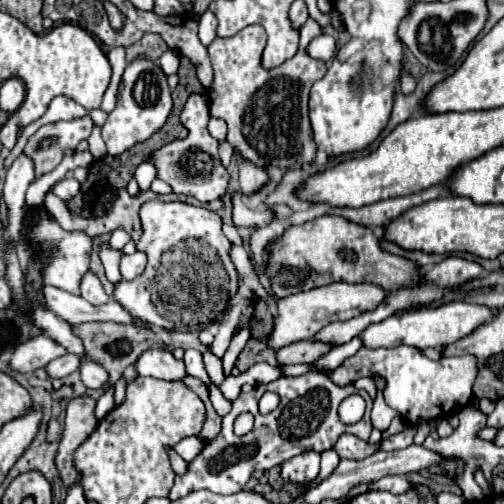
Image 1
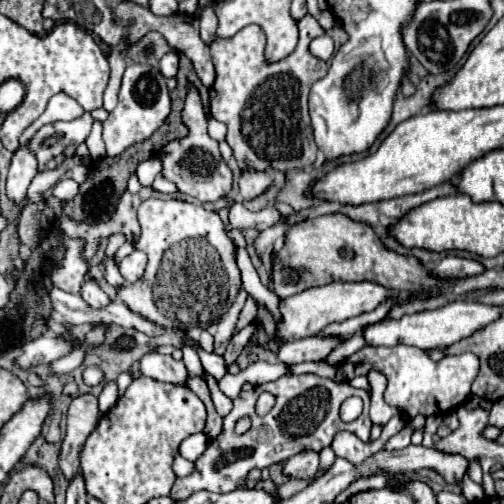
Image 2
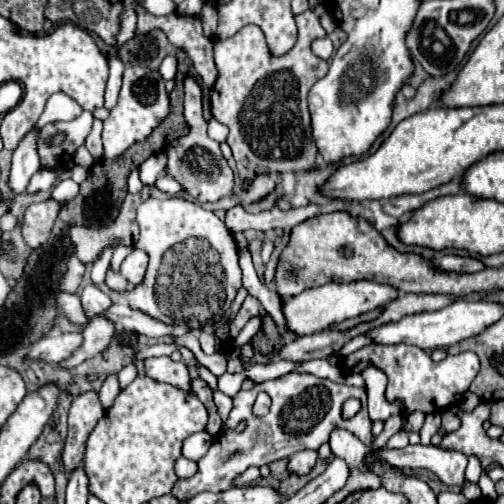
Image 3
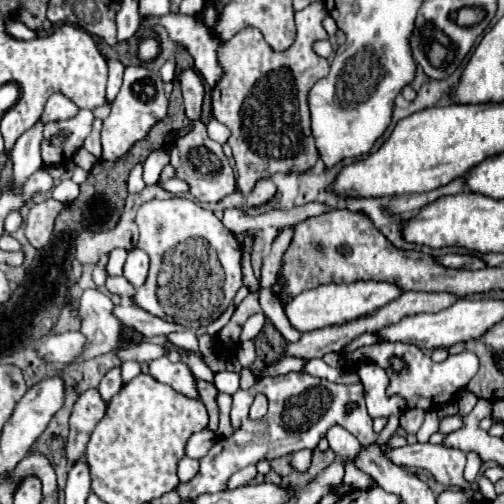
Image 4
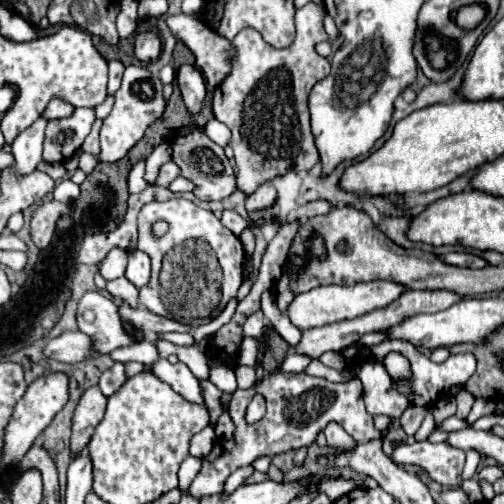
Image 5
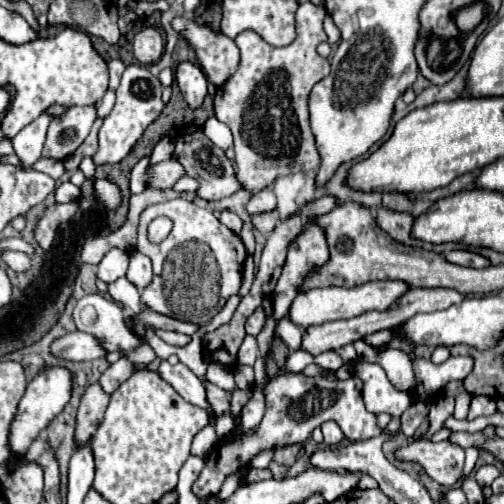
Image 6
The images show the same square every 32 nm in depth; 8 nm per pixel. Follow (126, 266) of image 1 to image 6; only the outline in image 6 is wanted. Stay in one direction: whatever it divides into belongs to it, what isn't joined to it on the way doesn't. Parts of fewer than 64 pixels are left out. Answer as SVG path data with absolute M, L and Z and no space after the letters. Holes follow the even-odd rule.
M134 252L130 256L130 268L128 268L128 274L126 278L136 286L136 288L146 288L150 282L152 282L152 264L150 260L140 254L140 252Z

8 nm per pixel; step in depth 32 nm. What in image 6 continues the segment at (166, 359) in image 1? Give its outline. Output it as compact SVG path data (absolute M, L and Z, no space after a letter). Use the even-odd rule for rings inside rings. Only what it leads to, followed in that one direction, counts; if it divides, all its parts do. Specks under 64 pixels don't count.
M166 360L160 364L160 368L158 368L158 374L166 380L166 382L170 382L174 388L176 388L176 392L186 400L186 402L190 402L190 404L194 404L194 406L198 406L198 408L202 408L202 410L206 410L208 412L208 416L210 416L210 422L214 422L218 416L214 414L214 410L212 410L212 406L208 404L208 398L204 396L204 384L202 384L202 380L186 366L186 364L182 364L182 362L178 362L178 364L168 364Z

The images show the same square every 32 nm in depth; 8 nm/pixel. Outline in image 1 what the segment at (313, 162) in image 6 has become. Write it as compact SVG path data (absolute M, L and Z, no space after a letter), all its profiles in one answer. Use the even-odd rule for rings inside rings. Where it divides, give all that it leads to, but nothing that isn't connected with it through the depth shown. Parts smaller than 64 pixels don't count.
M314 18L300 26L300 46L296 56L288 58L276 68L262 66L264 28L252 24L230 38L216 38L210 46L210 60L214 66L214 82L210 86L210 116L228 124L226 140L232 144L242 160L258 168L276 166L292 168L312 164L316 158L316 144L308 120L308 92L310 86L326 74L326 64L314 60L306 48L308 42L322 34Z

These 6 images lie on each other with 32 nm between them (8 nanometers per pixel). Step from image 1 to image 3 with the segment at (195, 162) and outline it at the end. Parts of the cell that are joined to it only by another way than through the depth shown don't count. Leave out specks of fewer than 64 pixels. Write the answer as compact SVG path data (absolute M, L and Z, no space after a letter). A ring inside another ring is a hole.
M184 76L184 118L190 126L190 132L166 148L170 176L176 178L188 194L192 194L198 202L218 202L220 198L232 194L234 188L234 174L228 166L228 160L222 156L220 144L208 138L206 122L202 118L202 88L194 76Z

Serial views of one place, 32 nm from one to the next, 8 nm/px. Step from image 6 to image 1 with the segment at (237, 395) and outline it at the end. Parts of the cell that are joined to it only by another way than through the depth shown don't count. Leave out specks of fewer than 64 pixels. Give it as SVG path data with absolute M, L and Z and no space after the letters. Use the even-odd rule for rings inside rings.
M308 372L302 376L282 376L270 384L256 386L252 392L240 392L240 396L232 402L230 414L222 418L220 434L210 440L200 456L190 462L190 470L184 476L176 476L168 498L178 500L194 490L234 494L246 486L254 470L270 470L272 466L278 466L306 450L322 452L326 448L332 448L342 432L350 432L362 440L368 440L370 430L373 429L370 418L372 403L372 398L365 390L356 390L354 386L338 386L328 376L322 376L318 372ZM264 390L280 394L280 406L266 416L258 416L258 396ZM352 394L360 394L364 398L366 410L360 422L348 426L338 418L338 404ZM244 412L250 412L254 416L254 428L244 436L236 436L232 432L232 424Z

